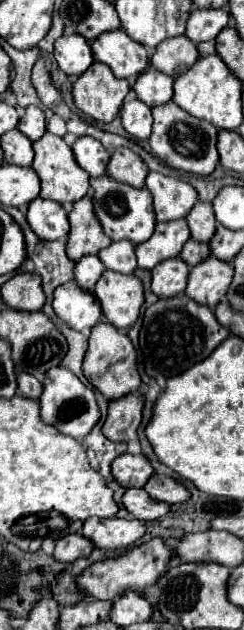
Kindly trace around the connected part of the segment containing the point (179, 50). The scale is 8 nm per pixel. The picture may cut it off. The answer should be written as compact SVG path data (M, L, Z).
M182 35L182 37L166 39L166 43L160 43L150 59L158 71L176 79L196 63L198 51L196 45Z

